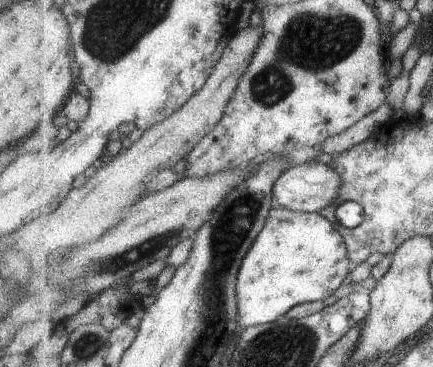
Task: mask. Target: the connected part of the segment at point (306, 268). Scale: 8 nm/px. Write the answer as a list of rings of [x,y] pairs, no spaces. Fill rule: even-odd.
[[[273,208],[266,227],[255,239],[238,274],[241,330],[272,323],[298,304],[322,301],[331,294],[335,295],[351,270],[346,240],[331,220],[318,212]]]

